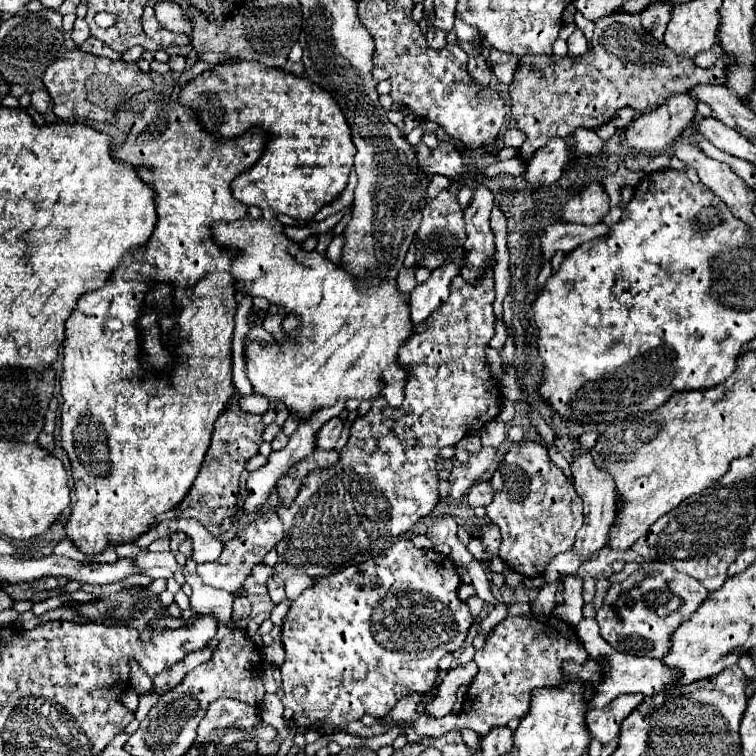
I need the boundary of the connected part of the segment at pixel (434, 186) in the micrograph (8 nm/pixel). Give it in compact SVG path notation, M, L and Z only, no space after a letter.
M432 176L430 184L428 184L428 192L426 192L426 202L436 198L446 188L448 188L448 178L446 176Z

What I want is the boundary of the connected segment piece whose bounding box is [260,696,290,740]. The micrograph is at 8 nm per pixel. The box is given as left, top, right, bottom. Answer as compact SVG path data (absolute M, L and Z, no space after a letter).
M264 696L260 708L262 708L262 720L268 722L270 726L274 726L278 730L280 740L286 740L290 732L286 730L286 720L282 718L284 706L282 706L280 698L278 696Z

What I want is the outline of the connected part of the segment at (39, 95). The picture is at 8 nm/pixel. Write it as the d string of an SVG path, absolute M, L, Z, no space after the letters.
M40 90L40 92L32 92L32 108L38 112L38 114L46 114L50 106L50 96L46 90Z

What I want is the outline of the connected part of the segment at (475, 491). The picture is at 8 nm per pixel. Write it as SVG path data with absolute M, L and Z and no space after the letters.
M476 482L468 492L468 502L472 508L488 506L492 502L492 496L494 496L494 492L488 482Z

